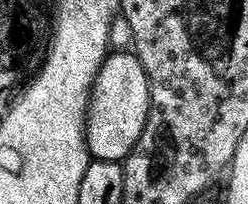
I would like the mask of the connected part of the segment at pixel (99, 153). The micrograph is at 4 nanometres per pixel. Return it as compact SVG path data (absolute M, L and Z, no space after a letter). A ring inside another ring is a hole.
M132 50L115 51L106 54L97 70L93 90L89 92L89 112L85 115L85 144L93 159L124 160L135 141L139 141L139 133L143 133L149 116L149 82L143 65Z

